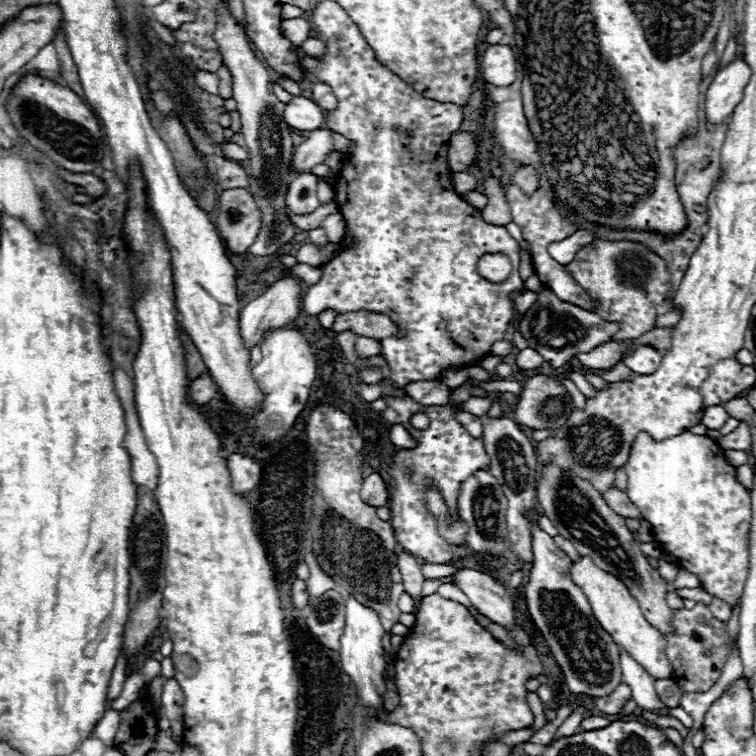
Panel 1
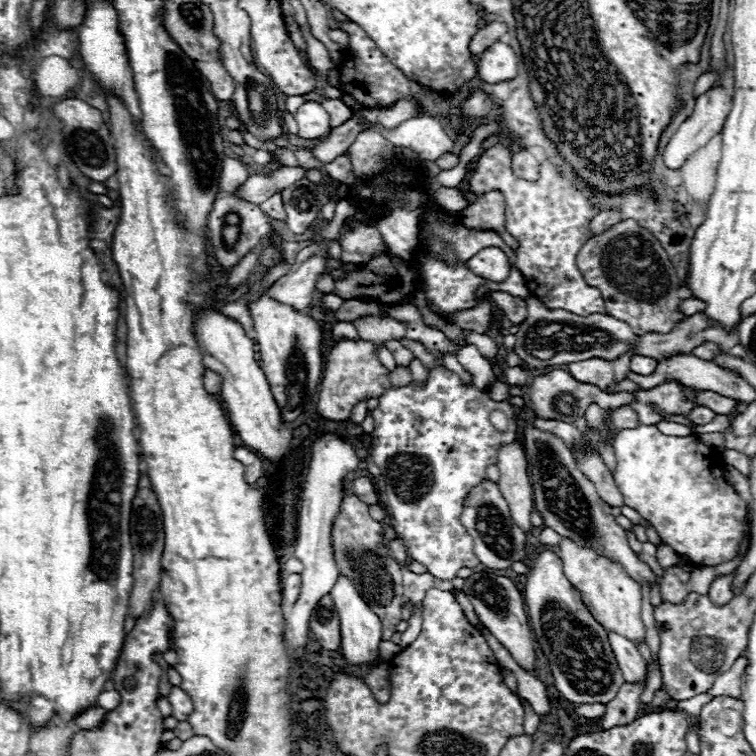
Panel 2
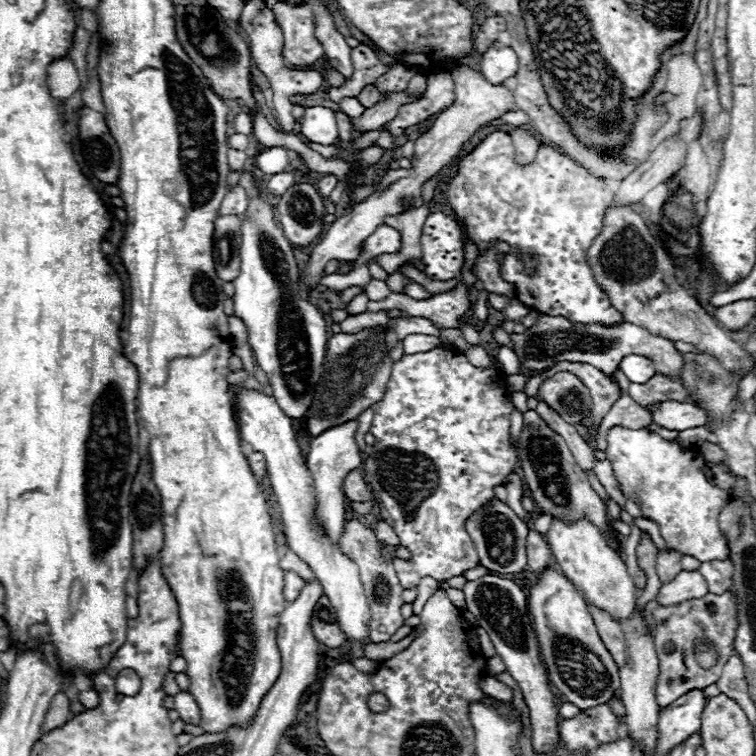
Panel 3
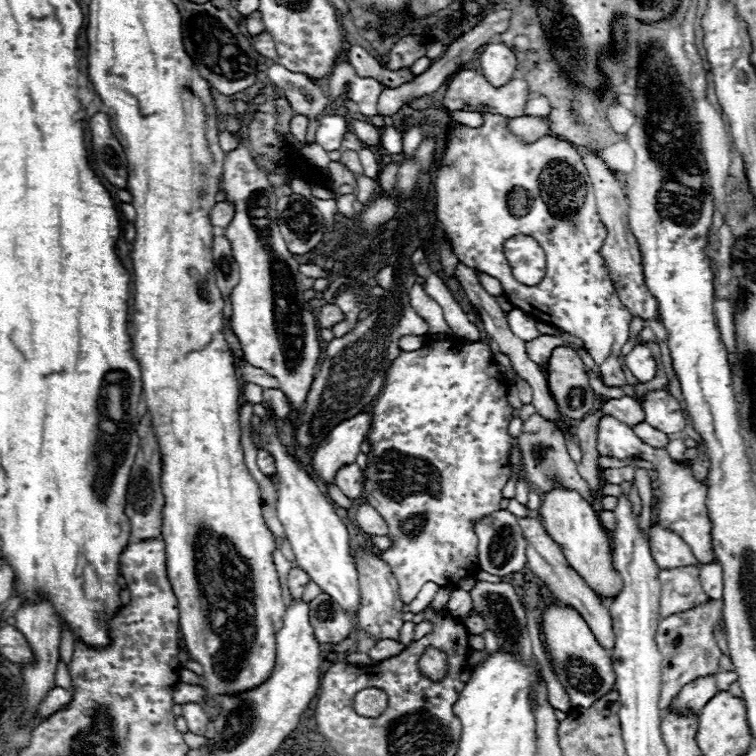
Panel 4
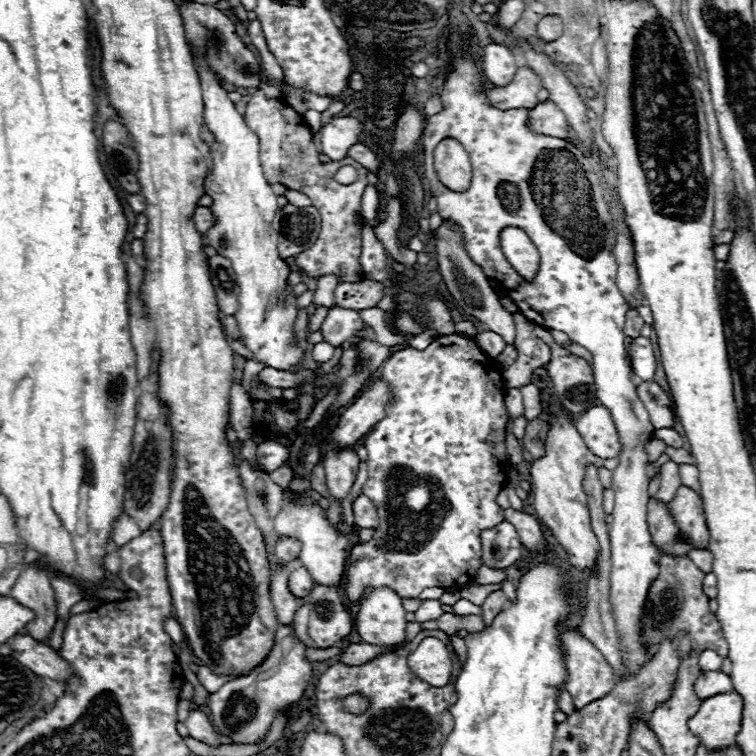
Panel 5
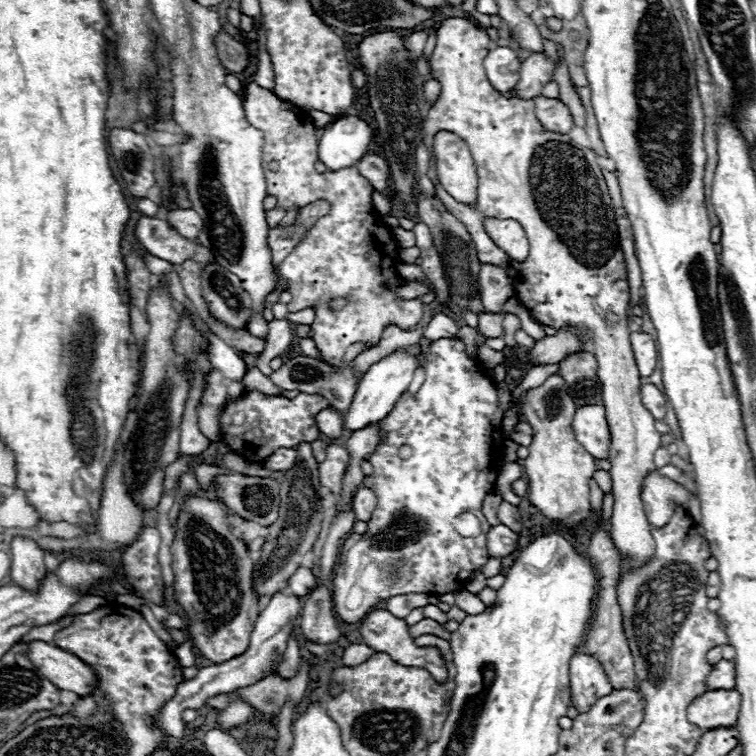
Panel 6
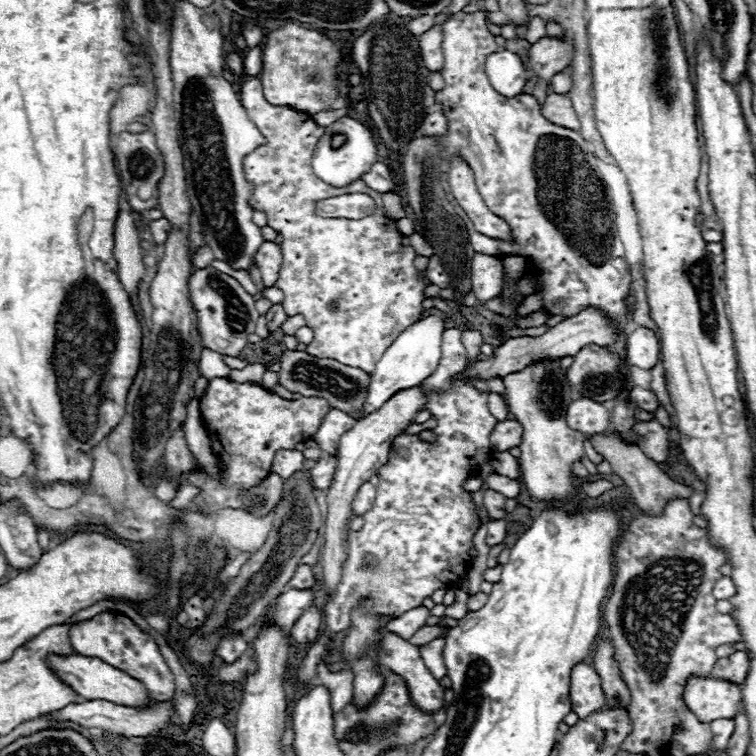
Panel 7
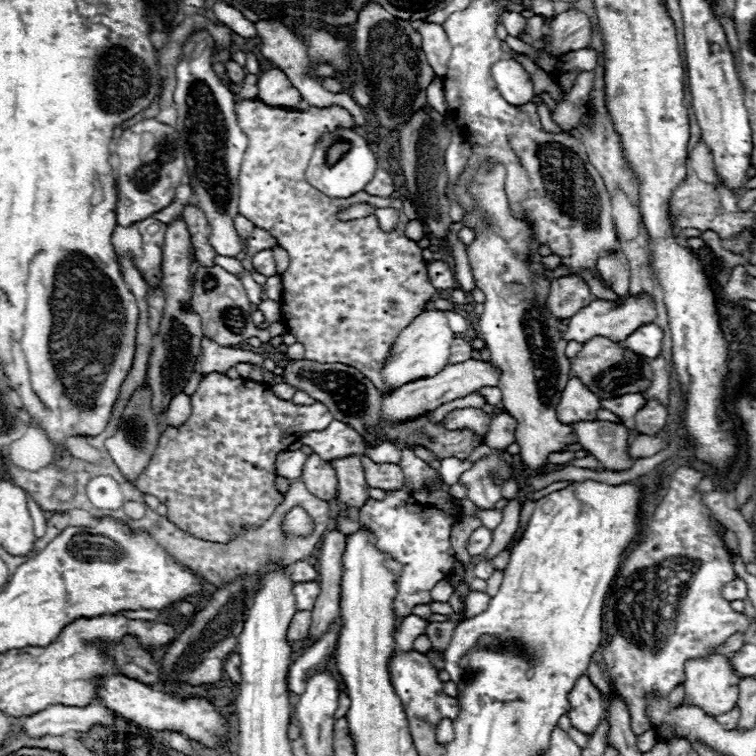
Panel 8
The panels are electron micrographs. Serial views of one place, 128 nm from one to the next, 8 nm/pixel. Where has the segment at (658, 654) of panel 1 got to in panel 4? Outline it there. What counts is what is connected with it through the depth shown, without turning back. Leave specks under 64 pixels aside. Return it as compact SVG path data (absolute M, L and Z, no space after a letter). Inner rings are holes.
M552 490L542 496L540 516L550 538L562 548L570 568L574 568L598 596L612 600L622 590L622 576L614 570L610 538L592 506L574 490Z

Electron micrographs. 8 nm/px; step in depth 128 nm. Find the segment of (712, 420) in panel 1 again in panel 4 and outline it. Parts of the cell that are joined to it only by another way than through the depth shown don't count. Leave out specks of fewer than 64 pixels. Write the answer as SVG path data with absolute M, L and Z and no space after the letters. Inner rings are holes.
M664 390L648 394L642 408L646 412L646 422L666 434L682 432L684 426L688 424L688 418L686 418L680 402Z

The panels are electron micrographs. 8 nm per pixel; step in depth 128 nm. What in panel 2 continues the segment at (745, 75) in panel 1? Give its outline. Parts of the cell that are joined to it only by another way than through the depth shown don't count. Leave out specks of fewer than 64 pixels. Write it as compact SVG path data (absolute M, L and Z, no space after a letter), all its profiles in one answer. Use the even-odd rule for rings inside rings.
M714 86L714 88L710 88L708 92L704 92L704 94L698 98L696 108L694 108L694 114L678 128L678 132L672 136L672 140L670 140L668 146L664 148L662 158L664 158L664 164L666 164L668 168L680 168L680 166L684 164L684 160L686 160L692 152L696 152L698 148L706 146L714 136L718 136L718 134L722 132L722 126L724 126L724 122L726 122L726 116L728 116L728 112L730 112L730 108L732 108L732 96L730 96L728 92L730 92L730 90L728 90L726 86Z

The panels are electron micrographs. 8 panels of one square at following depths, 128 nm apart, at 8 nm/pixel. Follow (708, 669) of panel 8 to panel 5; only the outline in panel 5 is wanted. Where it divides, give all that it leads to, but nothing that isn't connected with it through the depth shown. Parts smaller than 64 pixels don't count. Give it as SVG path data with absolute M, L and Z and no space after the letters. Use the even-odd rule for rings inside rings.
M724 692L702 700L698 712L690 718L688 726L708 750L736 746L736 736L742 728L742 696L736 692Z

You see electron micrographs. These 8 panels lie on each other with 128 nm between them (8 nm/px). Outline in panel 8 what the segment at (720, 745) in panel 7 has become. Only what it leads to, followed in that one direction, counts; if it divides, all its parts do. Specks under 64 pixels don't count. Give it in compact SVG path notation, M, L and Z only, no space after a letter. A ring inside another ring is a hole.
M734 708L734 710L730 710L730 712L722 714L722 716L718 716L716 720L718 720L718 724L722 724L722 728L726 728L726 730L734 730L736 724L738 724L738 718L740 718L740 710Z

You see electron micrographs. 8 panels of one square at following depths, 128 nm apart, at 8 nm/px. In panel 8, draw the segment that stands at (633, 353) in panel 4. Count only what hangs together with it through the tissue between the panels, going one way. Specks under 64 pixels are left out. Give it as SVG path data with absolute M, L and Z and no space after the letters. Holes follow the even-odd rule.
M644 324L640 326L636 332L632 332L626 340L619 343L619 346L644 356L648 360L660 356L660 348L662 348L662 328L656 324Z

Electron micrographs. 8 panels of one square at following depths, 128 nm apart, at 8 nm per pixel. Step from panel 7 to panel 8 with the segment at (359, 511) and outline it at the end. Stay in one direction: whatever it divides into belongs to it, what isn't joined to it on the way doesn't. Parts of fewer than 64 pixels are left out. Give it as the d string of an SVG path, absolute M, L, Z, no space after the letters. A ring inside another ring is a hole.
M348 456L344 460L332 462L336 474L338 474L338 492L340 500L348 508L360 510L368 500L368 482L364 478L364 468L360 458Z

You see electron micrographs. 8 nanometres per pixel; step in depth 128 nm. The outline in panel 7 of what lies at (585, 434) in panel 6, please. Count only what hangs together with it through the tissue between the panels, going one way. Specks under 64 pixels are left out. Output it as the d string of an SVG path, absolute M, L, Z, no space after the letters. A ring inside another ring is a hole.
M580 398L568 406L566 422L572 430L582 432L586 438L594 434L606 434L608 432L608 420L610 412L604 404L592 402L590 398Z

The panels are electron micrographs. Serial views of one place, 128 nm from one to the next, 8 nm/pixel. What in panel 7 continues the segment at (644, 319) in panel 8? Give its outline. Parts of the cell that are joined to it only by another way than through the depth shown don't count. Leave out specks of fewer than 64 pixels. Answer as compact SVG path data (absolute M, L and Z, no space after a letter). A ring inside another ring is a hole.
M594 308L582 310L580 314L566 318L564 322L556 324L554 328L550 328L548 332L544 332L542 336L522 336L522 338L510 338L508 342L504 342L500 348L494 350L494 354L488 360L478 360L474 366L468 366L468 376L474 378L494 378L494 376L506 376L512 372L518 372L534 362L540 360L556 360L556 358L564 358L564 356L576 356L584 346L588 344L598 344L598 346L610 346L612 340L616 338L608 318L604 314L600 314Z

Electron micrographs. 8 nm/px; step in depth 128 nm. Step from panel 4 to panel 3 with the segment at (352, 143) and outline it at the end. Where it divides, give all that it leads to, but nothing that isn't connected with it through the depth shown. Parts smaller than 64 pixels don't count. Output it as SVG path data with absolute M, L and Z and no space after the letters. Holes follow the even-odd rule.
M336 112L336 116L338 116L338 132L340 132L340 140L342 140L344 144L350 144L350 142L352 142L354 138L358 138L360 134L354 132L354 126L352 126L350 118L348 118L344 112Z

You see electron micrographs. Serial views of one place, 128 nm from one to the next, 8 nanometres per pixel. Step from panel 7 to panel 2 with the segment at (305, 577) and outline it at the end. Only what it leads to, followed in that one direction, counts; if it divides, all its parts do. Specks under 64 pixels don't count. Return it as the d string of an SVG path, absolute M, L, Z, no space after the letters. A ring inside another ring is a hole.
M290 574L290 576L286 578L286 582L284 582L284 600L286 600L288 604L294 604L294 602L298 600L298 596L300 596L300 586L302 586L300 574Z

